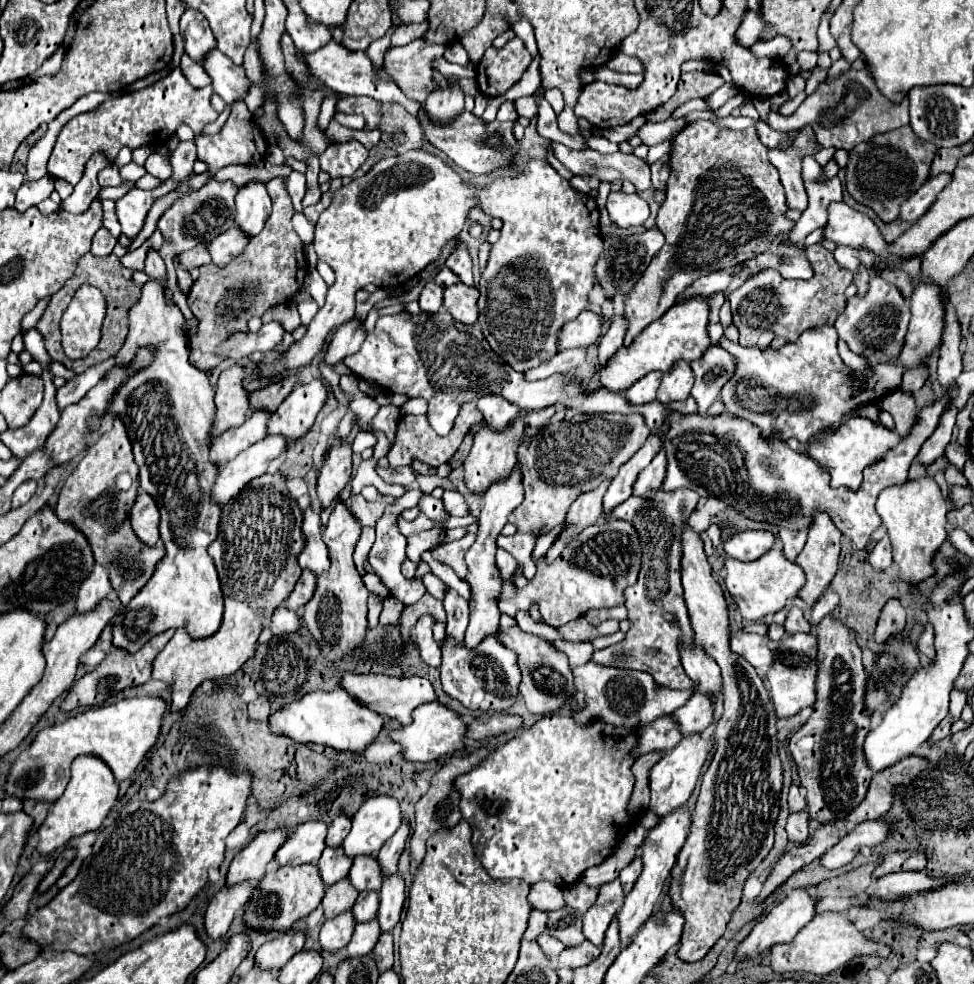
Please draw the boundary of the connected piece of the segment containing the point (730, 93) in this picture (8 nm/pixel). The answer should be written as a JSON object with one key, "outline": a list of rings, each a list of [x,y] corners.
{"outline":[[[727,82],[725,86],[721,86],[717,92],[713,92],[713,94],[709,96],[709,108],[711,108],[711,110],[721,108],[721,106],[723,106],[729,98],[733,98],[737,92],[739,92],[739,88],[737,88],[733,82],[731,82],[731,84]]]}

